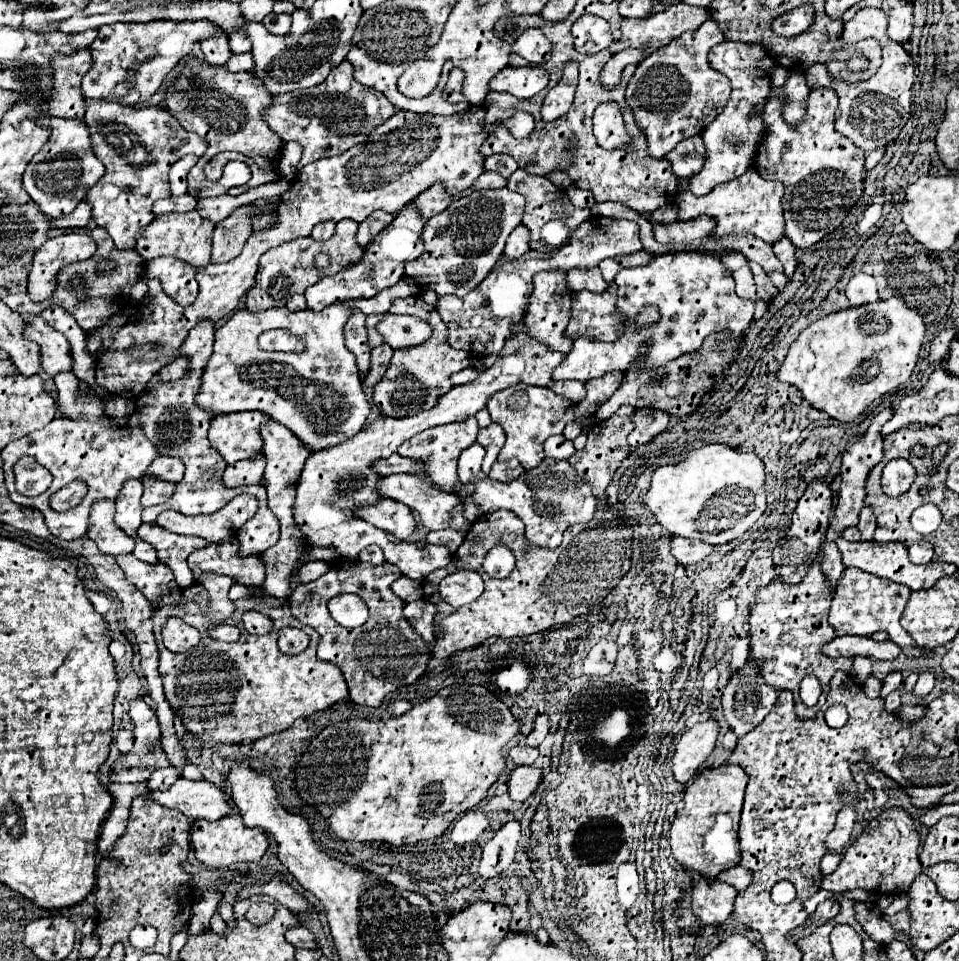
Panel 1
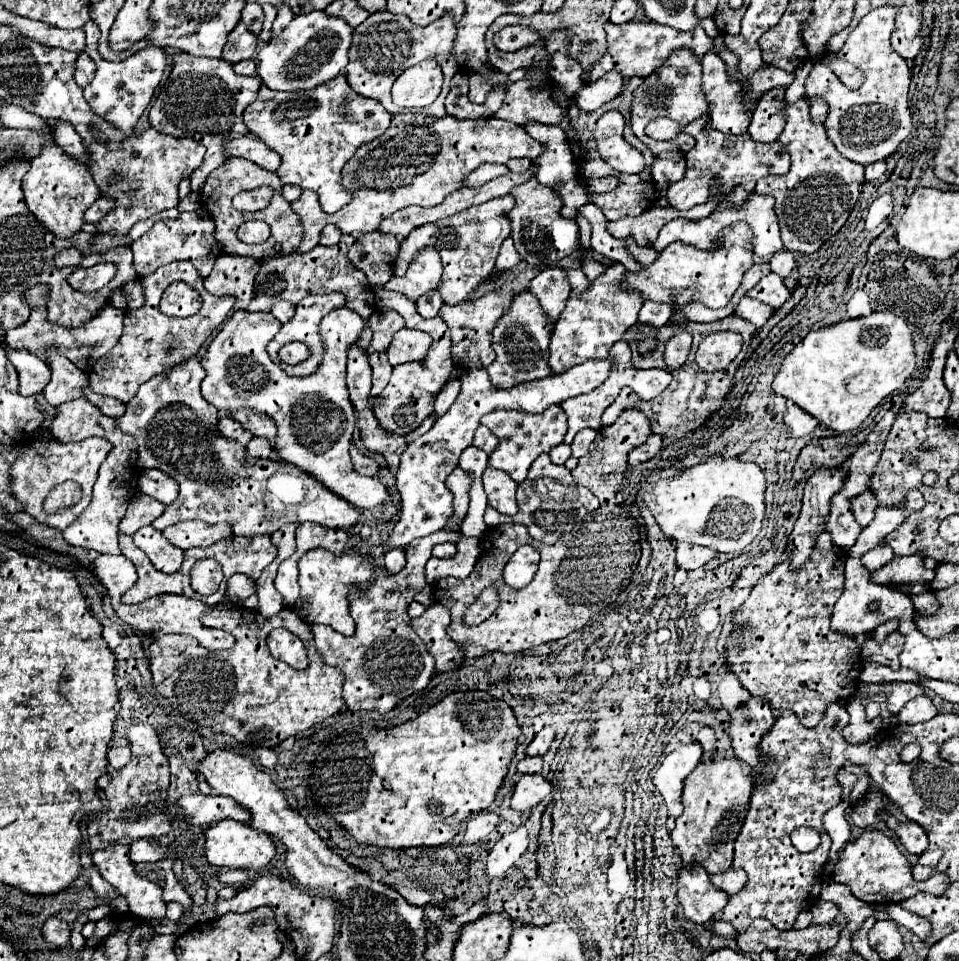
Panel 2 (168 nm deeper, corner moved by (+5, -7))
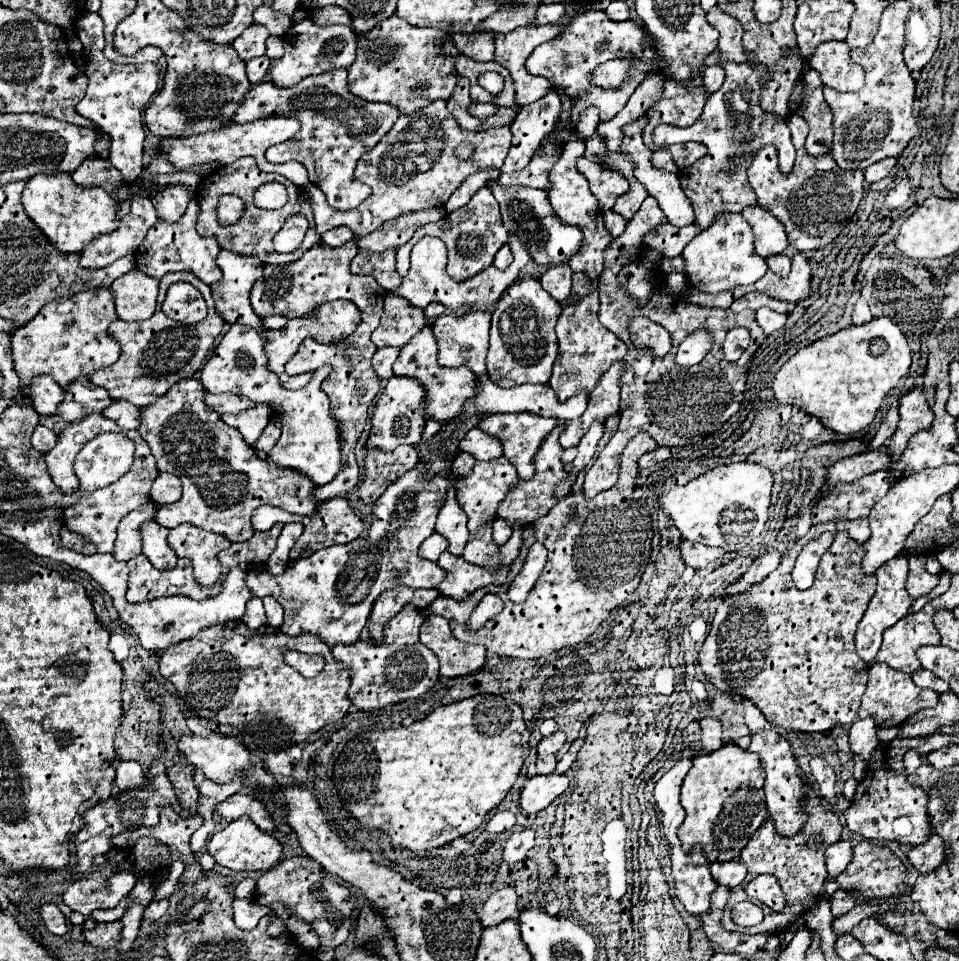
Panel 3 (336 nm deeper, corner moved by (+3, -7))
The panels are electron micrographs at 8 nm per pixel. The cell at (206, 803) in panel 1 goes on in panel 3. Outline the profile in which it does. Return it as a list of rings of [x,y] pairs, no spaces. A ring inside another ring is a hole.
[[[234,793],[226,801],[218,803],[214,807],[214,813],[218,817],[226,819],[226,821],[234,821],[234,819],[238,819],[242,815],[248,815],[262,831],[268,831],[268,833],[276,831],[270,813],[264,809],[264,805],[258,799],[254,799],[248,793]]]

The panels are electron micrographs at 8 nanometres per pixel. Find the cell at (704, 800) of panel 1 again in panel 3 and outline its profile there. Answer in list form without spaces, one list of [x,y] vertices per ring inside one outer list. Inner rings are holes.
[[[726,743],[708,755],[696,755],[692,769],[682,783],[680,795],[682,807],[686,811],[686,819],[678,829],[682,849],[690,853],[694,845],[702,845],[704,857],[710,863],[738,859],[748,839],[762,825],[762,821],[768,819],[768,807],[762,807],[762,785],[764,773],[760,769],[758,757],[736,747],[734,743]]]

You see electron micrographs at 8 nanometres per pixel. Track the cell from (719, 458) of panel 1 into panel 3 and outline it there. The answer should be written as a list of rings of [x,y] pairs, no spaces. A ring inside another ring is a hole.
[[[742,461],[718,465],[692,479],[688,485],[662,493],[658,501],[664,513],[682,533],[682,539],[700,541],[708,547],[720,547],[724,545],[724,529],[720,529],[720,517],[724,517],[724,509],[736,509],[736,505],[744,505],[744,509],[760,509],[760,505],[770,505],[772,483],[772,473],[766,467]]]

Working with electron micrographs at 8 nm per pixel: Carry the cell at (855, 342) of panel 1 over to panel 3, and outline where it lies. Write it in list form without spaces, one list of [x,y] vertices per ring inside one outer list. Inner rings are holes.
[[[878,317],[864,325],[852,325],[798,349],[772,381],[780,403],[800,407],[822,421],[824,427],[852,435],[872,423],[886,393],[908,375],[910,347],[906,335],[890,317]]]

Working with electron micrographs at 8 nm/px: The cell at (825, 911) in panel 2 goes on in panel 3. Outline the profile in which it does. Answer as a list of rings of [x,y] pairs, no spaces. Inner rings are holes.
[[[838,889],[832,897],[830,897],[830,909],[832,909],[832,915],[834,917],[840,917],[844,913],[848,913],[852,907],[856,905],[854,901],[854,895],[846,889]]]

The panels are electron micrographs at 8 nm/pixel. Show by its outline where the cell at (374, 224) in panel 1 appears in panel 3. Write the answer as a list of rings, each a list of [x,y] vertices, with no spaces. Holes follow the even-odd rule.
[[[360,249],[350,263],[350,271],[356,275],[372,275],[386,291],[400,285],[400,275],[396,273],[396,251],[386,249],[384,253],[364,253]]]

